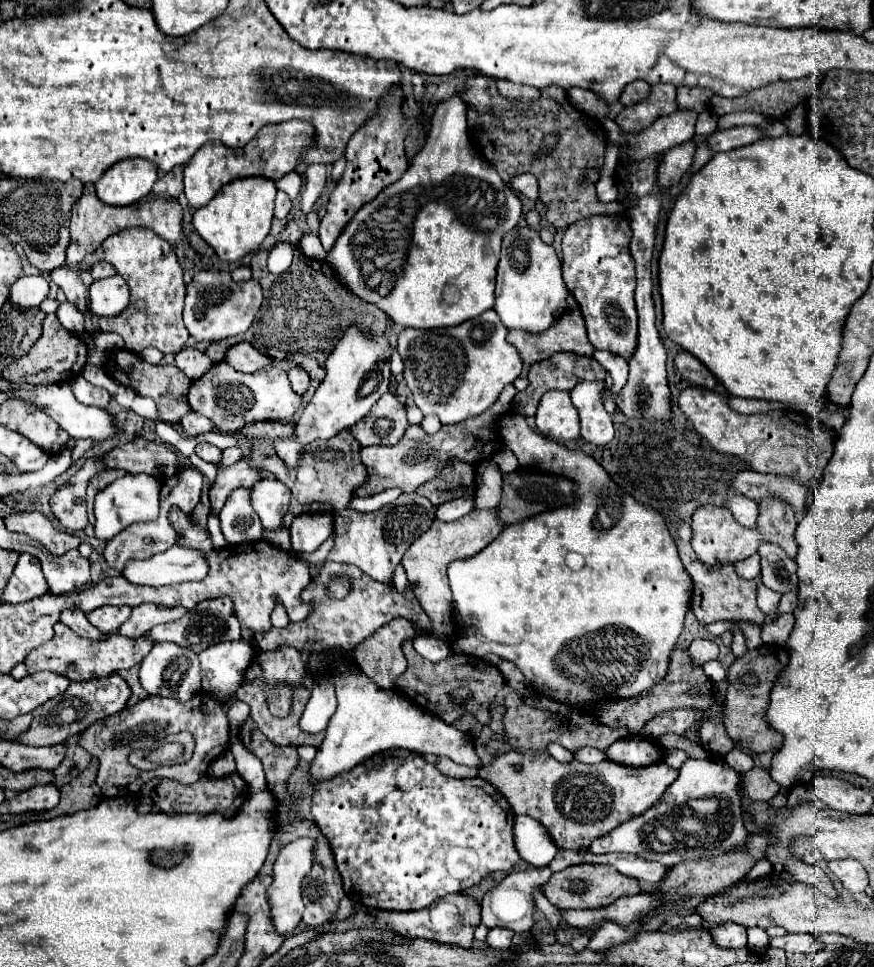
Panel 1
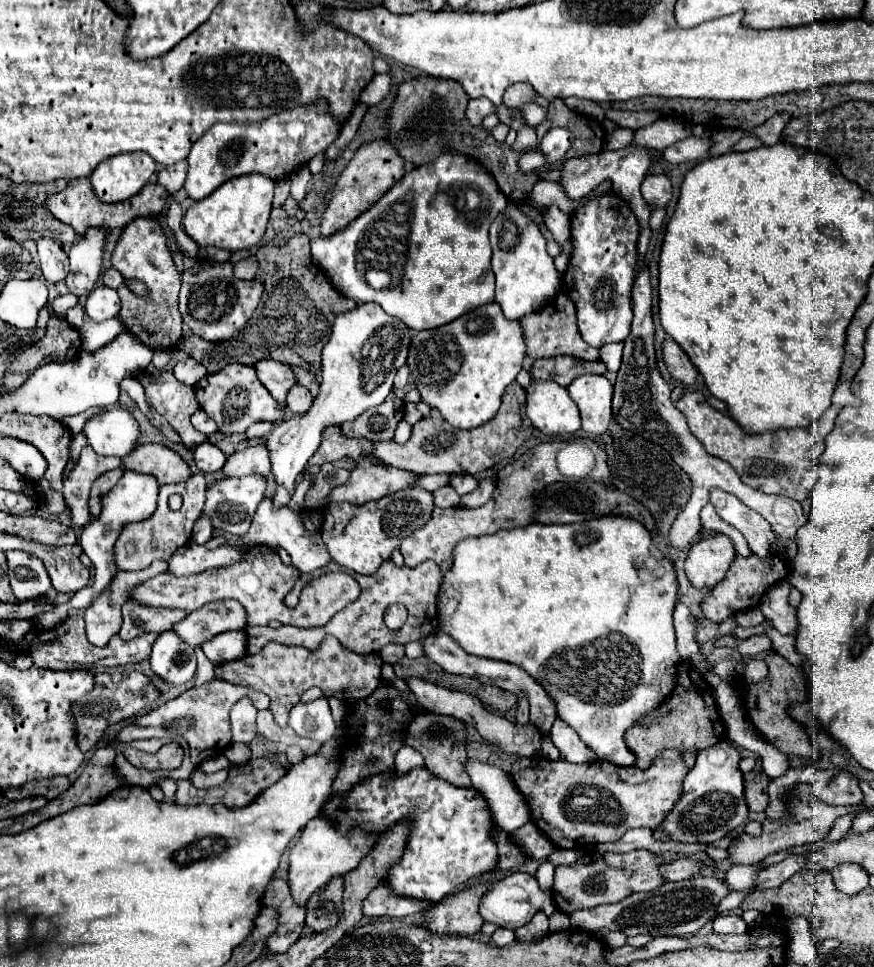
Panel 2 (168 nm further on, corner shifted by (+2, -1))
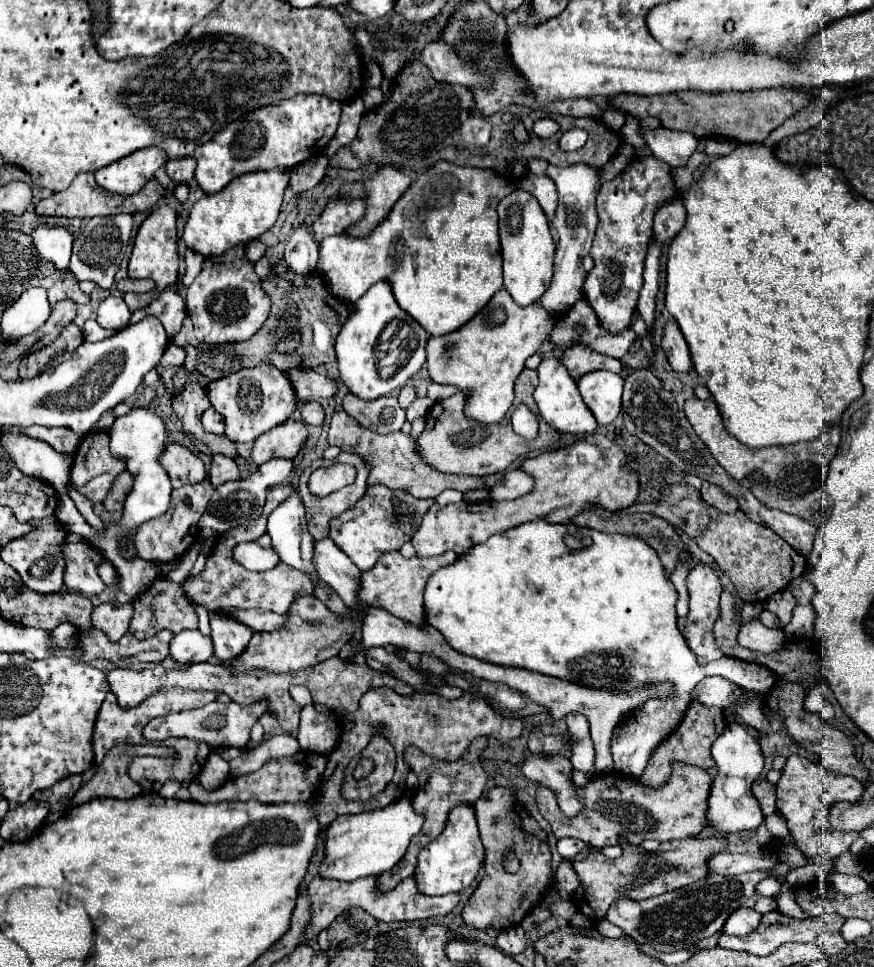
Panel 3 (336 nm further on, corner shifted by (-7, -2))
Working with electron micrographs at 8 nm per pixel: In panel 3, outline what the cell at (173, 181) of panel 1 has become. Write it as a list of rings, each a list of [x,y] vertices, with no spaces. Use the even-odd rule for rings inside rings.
[[[189,155],[185,159],[167,161],[167,175],[175,183],[189,183],[193,179],[193,171],[195,171],[195,159]]]

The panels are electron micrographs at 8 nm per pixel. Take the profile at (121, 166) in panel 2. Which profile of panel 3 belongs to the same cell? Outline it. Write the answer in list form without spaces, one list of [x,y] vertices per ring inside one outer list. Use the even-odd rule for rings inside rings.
[[[143,147],[137,149],[133,155],[111,163],[109,167],[101,167],[95,171],[95,179],[99,187],[119,195],[133,195],[143,189],[147,179],[155,175],[155,171],[165,165],[167,155],[161,147]]]

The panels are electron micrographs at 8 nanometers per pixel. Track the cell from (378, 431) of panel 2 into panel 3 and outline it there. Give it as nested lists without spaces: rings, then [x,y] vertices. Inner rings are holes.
[[[349,393],[343,399],[343,409],[347,415],[355,417],[363,427],[375,433],[393,433],[399,431],[401,425],[405,423],[405,411],[399,407],[397,397],[393,395],[365,401]]]

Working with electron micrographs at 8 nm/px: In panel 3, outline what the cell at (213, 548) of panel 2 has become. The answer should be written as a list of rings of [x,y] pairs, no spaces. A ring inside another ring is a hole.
[[[263,535],[251,543],[239,543],[233,549],[233,555],[235,555],[235,561],[249,571],[269,571],[281,563],[281,559],[275,555],[271,547],[269,535]]]

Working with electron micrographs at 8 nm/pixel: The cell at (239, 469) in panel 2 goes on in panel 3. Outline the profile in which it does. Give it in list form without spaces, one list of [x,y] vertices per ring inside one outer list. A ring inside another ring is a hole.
[[[289,419],[283,425],[273,427],[273,431],[267,431],[253,443],[253,453],[251,453],[253,463],[263,465],[273,457],[293,459],[305,445],[307,437],[309,437],[307,425],[301,421]]]

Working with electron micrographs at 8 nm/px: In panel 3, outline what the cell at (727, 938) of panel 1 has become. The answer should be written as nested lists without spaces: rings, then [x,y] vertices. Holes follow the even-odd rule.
[[[741,907],[737,909],[725,923],[723,931],[727,935],[749,935],[751,931],[757,929],[761,921],[761,913],[757,913],[755,909],[747,909],[747,907]]]

